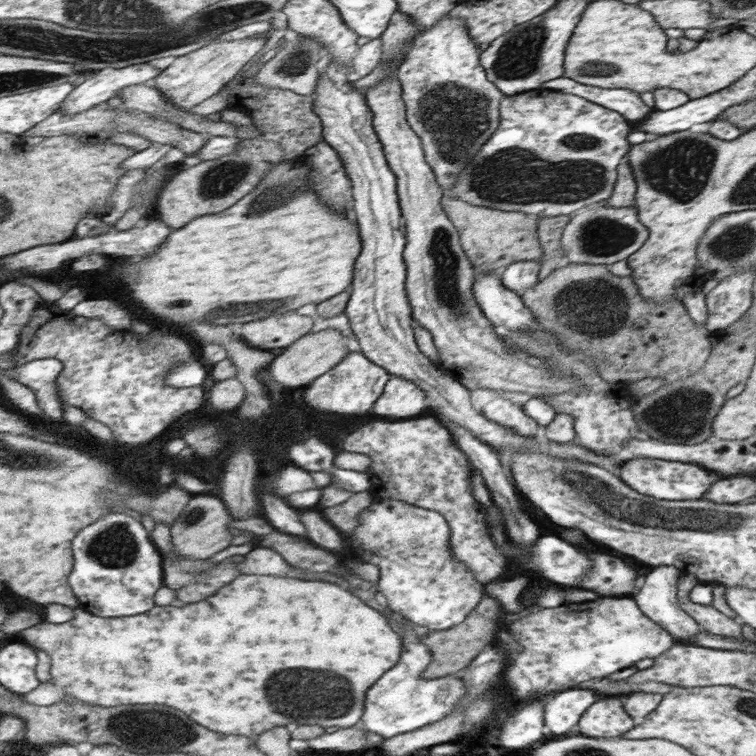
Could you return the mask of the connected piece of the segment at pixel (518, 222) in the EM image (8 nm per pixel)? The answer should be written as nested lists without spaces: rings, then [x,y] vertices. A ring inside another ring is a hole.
[[[449,195],[443,196],[441,202],[453,225],[460,232],[461,246],[477,273],[505,272],[514,262],[534,260],[542,263],[544,250],[536,233],[539,226],[537,218],[521,212],[509,213],[489,209],[484,205],[476,206]]]

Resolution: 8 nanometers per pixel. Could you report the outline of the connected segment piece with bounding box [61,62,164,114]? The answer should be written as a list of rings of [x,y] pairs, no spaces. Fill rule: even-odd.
[[[149,62],[98,71],[72,91],[61,110],[64,110],[66,114],[82,114],[90,108],[96,108],[108,102],[126,87],[142,83],[152,84],[158,75],[162,74],[162,71],[164,70],[159,70]]]

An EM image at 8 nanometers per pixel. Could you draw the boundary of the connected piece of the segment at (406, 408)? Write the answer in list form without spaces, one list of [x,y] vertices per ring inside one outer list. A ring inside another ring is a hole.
[[[404,377],[390,378],[372,412],[388,418],[410,418],[429,410],[426,391]]]

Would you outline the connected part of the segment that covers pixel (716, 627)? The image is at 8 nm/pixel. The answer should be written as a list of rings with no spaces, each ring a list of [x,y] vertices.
[[[688,599],[680,603],[680,606],[707,634],[742,639],[742,626],[736,620],[712,607],[711,604],[698,605]]]

